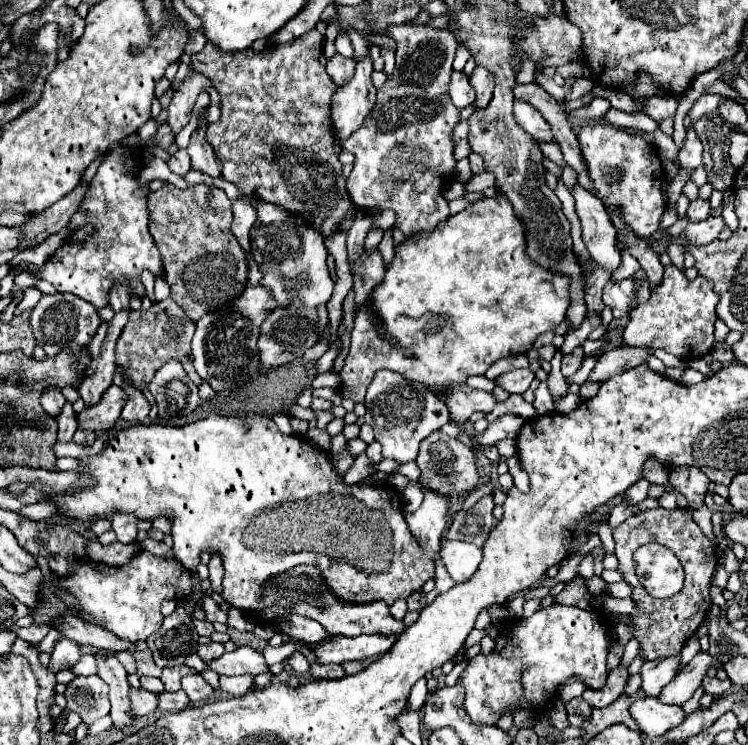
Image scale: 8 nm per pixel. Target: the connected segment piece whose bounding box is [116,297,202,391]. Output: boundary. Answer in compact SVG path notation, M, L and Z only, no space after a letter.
M168 297L162 303L154 303L148 311L138 309L130 311L130 319L116 341L116 367L124 371L126 381L130 381L136 389L144 391L152 381L154 373L170 359L178 359L194 385L200 385L202 379L196 375L192 367L192 351L190 341L194 335L194 323L184 315L184 311Z

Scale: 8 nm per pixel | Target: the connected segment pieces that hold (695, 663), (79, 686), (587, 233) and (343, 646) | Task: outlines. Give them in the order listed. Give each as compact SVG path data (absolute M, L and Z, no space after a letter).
M698 653L684 669L682 673L672 679L672 683L668 683L668 687L664 687L664 691L660 693L660 701L662 703L686 703L694 691L702 685L702 679L706 677L710 667L720 667L720 661L710 657L708 653Z
M98 675L76 677L74 681L68 683L64 697L68 701L68 709L80 713L86 725L108 715L110 711L108 685Z
M580 183L572 187L572 197L576 201L576 215L580 217L582 239L586 241L586 249L598 265L608 271L616 271L620 267L620 251L614 243L616 229L610 223L606 207L596 195L580 187Z
M360 635L360 637L330 637L322 647L314 649L322 663L344 663L352 659L370 659L386 653L394 645L392 635Z

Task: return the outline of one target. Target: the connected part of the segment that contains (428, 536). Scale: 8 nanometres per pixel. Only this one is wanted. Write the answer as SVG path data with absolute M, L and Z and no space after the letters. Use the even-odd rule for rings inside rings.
M421 485L421 488L424 493L422 507L418 507L414 513L406 515L406 523L412 531L412 535L418 539L424 554L434 560L440 556L440 539L447 524L448 497L436 493L428 487ZM420 511L423 511L423 516L420 516Z

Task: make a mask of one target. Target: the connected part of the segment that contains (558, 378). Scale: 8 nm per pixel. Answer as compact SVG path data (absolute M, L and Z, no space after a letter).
M556 353L554 359L550 361L552 363L552 371L548 375L548 389L552 393L554 399L560 399L560 397L566 397L568 395L568 385L566 385L566 379L564 375L560 373L560 361L562 361L562 353Z

